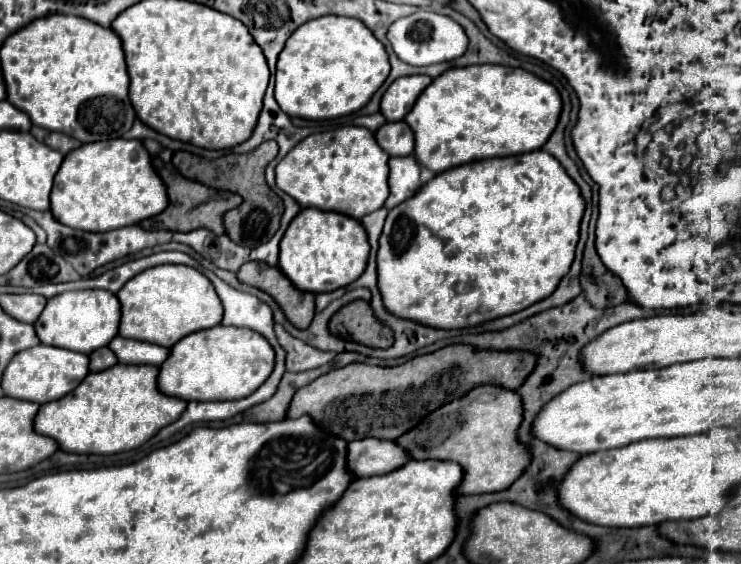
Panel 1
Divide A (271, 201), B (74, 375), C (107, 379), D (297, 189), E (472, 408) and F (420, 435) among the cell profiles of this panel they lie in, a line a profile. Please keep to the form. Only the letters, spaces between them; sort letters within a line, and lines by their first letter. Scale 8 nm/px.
A
B
C
D
E F

